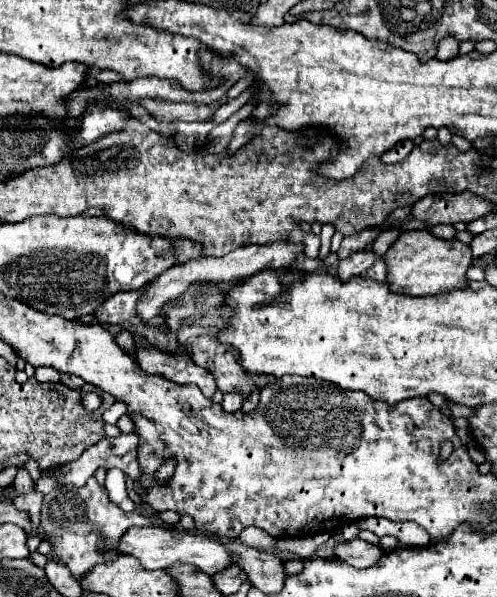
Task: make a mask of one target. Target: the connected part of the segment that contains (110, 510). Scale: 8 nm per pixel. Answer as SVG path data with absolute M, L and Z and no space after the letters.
M91 477L83 487L59 483L43 499L41 527L45 529L45 537L53 545L53 553L71 569L73 577L77 579L93 565L113 561L117 557L115 549L121 535L133 525L137 525L137 511L125 513L119 509L95 477Z

